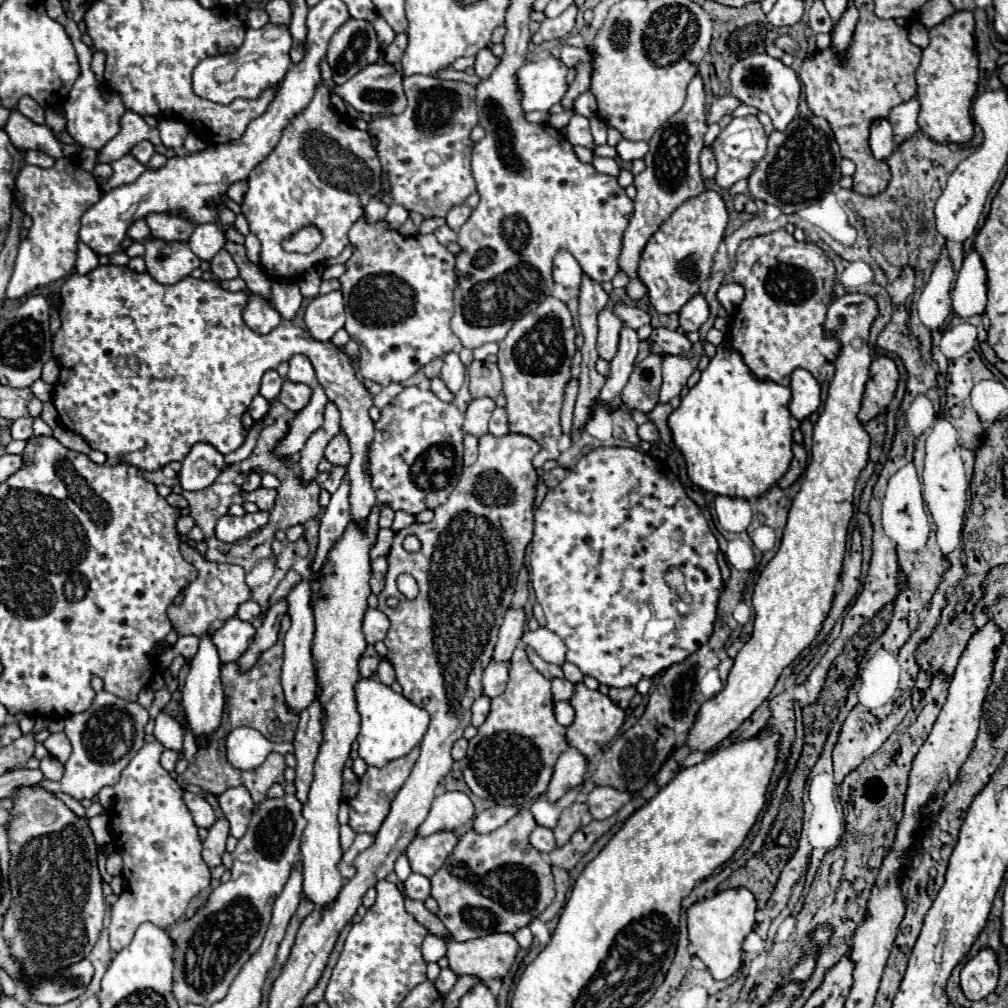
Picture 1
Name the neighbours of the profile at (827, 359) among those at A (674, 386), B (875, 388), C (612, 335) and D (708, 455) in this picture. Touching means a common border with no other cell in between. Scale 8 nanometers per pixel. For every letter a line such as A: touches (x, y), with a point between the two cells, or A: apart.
A: apart
B: apart
C: apart
D: touches (750, 368)

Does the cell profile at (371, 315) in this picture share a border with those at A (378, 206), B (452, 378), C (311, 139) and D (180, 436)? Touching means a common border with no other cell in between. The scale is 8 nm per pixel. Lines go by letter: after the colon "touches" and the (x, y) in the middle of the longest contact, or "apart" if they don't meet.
A: touches (371, 221)
B: touches (449, 352)
C: touches (350, 227)
D: touches (358, 372)

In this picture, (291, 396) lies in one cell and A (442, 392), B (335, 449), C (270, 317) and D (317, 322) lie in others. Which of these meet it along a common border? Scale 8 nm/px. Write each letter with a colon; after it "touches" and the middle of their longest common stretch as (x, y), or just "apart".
A: apart
B: apart
C: apart
D: apart

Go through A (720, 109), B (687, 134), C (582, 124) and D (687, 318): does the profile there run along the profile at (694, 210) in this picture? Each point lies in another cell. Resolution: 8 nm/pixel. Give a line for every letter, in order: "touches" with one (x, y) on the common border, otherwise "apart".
A: apart
B: touches (651, 236)
C: apart
D: touches (686, 302)

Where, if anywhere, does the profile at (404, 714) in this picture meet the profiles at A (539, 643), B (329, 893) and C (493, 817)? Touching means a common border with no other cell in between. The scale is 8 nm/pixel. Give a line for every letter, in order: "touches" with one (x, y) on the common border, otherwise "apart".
A: apart
B: touches (356, 708)
C: apart

